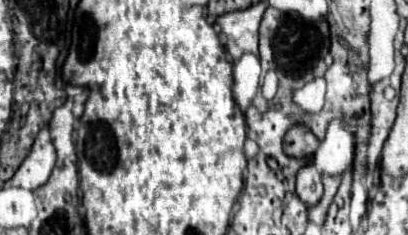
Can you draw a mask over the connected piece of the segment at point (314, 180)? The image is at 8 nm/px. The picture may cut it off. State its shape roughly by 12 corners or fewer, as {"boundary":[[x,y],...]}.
{"boundary":[[314,164],[296,178],[296,196],[308,208],[322,198],[322,178]]}

